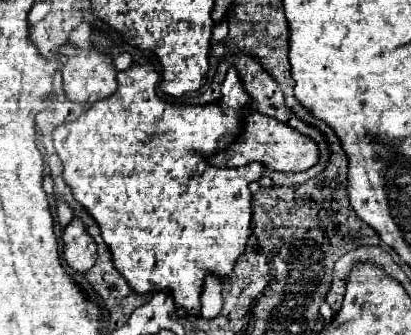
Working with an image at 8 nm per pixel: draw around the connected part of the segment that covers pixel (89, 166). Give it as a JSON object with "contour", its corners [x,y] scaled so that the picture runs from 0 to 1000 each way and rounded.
{"contour":[[[367,188],[319,194],[314,206],[290,212],[285,248],[290,248],[290,260],[275,284],[226,307],[221,325],[207,331],[192,355],[182,355],[173,367],[153,367],[129,391],[129,433],[134,433],[134,451],[148,475],[148,487],[153,487],[153,534],[173,558],[182,594],[241,666],[246,707],[275,755],[275,785],[280,785],[285,809],[309,833],[309,845],[338,875],[377,875],[377,869],[392,869],[392,863],[416,863],[426,910],[445,916],[460,940],[479,940],[484,916],[489,916],[484,881],[489,881],[489,857],[494,857],[494,827],[504,815],[518,815],[528,827],[562,821],[567,791],[582,773],[582,761],[591,755],[591,743],[601,731],[601,707],[611,701],[611,570],[606,570],[606,546],[630,540],[630,528],[640,522],[640,510],[650,499],[635,499],[635,487],[606,487],[606,493],[572,499],[572,504],[533,504],[533,499],[518,499],[513,487],[504,487],[509,463],[547,451],[547,439],[557,439],[557,427],[567,427],[567,415],[577,415],[577,403],[586,403],[586,355],[596,355],[596,337],[611,331],[611,290],[596,272],[596,254],[591,254],[572,200],[557,200],[557,212],[547,224],[547,242],[538,254],[538,296],[518,301],[518,307],[499,307],[499,313],[440,313],[440,307],[411,307],[411,301],[392,296],[377,272],[382,248],[387,248],[387,224],[382,224],[382,212],[372,206]]]}

